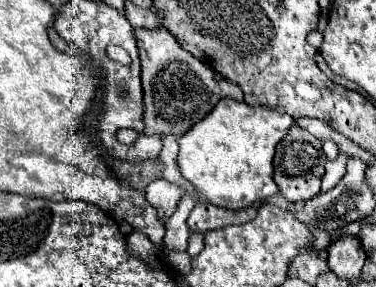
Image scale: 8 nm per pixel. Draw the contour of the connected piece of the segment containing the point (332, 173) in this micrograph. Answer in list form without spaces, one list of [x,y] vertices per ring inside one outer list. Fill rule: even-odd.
[[[340,154],[334,162],[326,162],[320,194],[332,189],[340,182],[342,174],[346,174],[346,160],[348,160],[348,156],[346,154]]]

